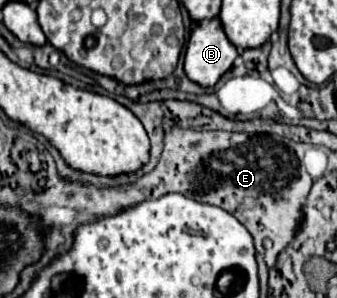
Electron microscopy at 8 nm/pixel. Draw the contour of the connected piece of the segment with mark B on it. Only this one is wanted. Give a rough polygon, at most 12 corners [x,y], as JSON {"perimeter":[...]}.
{"perimeter":[[211,18],[191,30],[185,74],[215,86],[239,52]]}

